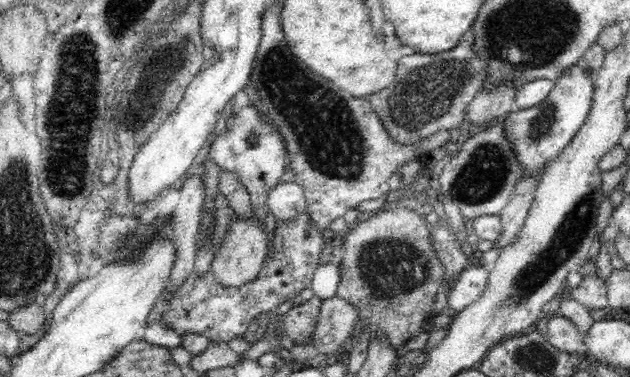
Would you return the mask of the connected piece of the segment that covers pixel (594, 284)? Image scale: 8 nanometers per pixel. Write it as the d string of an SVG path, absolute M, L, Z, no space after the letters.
M583 263L580 267L581 283L572 289L572 297L587 309L603 309L608 305L607 282L597 275L597 263Z

